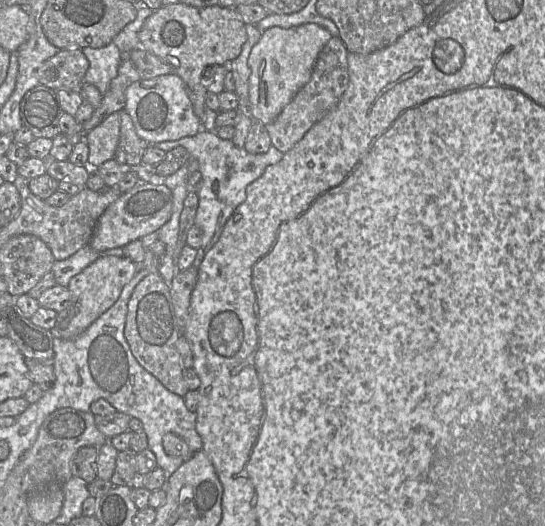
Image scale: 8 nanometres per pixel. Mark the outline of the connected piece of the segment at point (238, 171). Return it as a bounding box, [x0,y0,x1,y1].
[152,128,284,254]

